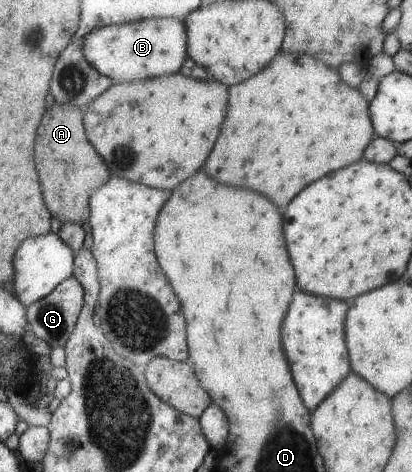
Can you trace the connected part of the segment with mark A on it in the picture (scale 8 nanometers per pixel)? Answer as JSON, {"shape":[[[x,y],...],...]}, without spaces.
{"shape":[[[52,105],[40,119],[34,141],[34,163],[42,187],[42,199],[48,211],[60,222],[80,224],[89,216],[89,197],[108,181],[104,161],[86,139],[82,127],[82,111],[62,105]]]}

